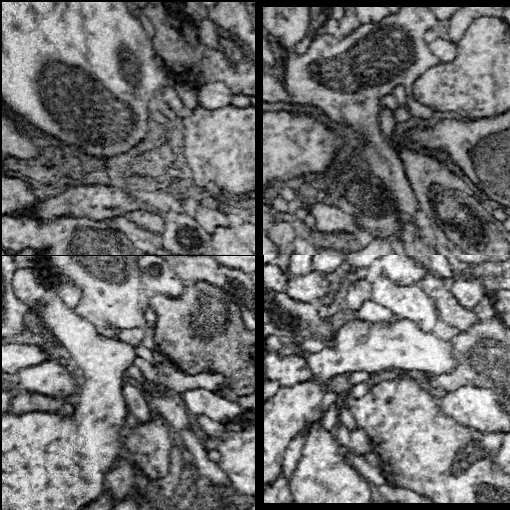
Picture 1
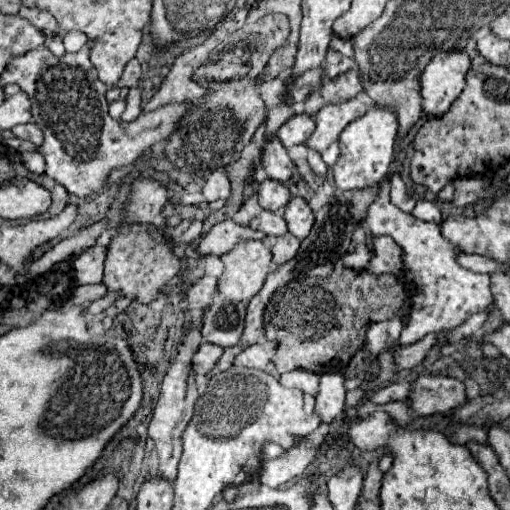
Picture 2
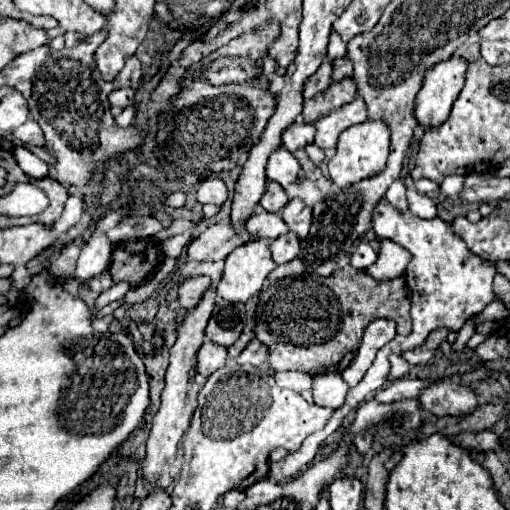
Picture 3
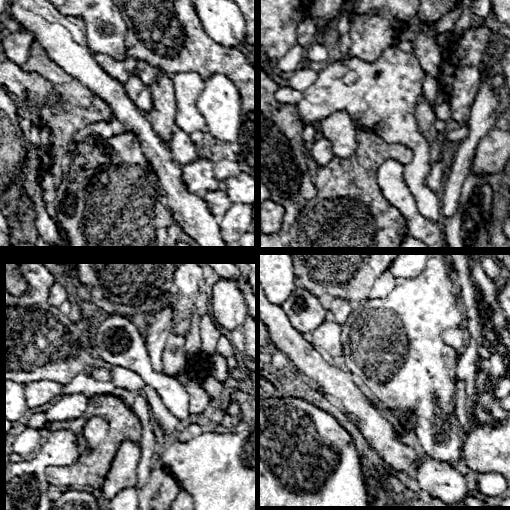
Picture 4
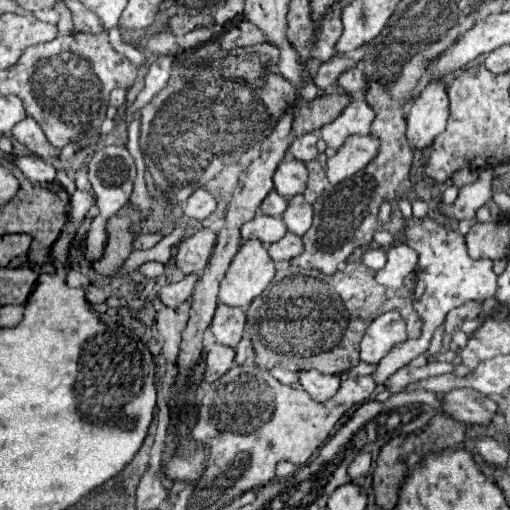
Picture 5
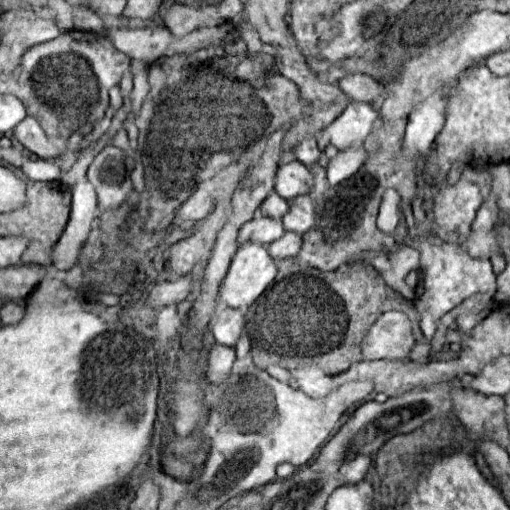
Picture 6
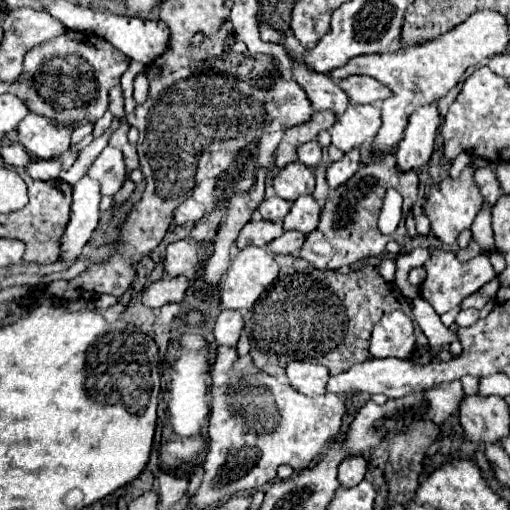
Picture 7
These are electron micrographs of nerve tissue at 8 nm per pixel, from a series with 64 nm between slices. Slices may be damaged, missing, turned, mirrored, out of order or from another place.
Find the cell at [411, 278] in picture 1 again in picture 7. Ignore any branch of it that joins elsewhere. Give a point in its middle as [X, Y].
[310, 154]

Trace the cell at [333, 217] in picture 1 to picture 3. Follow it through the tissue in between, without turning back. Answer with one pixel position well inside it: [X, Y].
[213, 191]

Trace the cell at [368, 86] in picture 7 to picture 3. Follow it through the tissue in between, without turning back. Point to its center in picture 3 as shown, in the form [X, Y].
[344, 68]

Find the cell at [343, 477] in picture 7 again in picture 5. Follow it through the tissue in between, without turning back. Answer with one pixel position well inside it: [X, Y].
[358, 467]

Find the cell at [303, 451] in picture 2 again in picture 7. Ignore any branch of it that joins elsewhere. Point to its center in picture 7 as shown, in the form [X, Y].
[448, 282]

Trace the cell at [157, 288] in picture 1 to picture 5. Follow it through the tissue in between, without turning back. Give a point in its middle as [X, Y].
[245, 350]

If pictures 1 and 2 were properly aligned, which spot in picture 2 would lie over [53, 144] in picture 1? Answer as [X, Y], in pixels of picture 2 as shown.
[113, 439]

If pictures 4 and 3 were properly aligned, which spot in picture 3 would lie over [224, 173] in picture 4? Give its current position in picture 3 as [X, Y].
[301, 192]

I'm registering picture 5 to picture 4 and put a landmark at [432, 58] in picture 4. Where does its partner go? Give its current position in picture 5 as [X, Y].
[505, 302]

